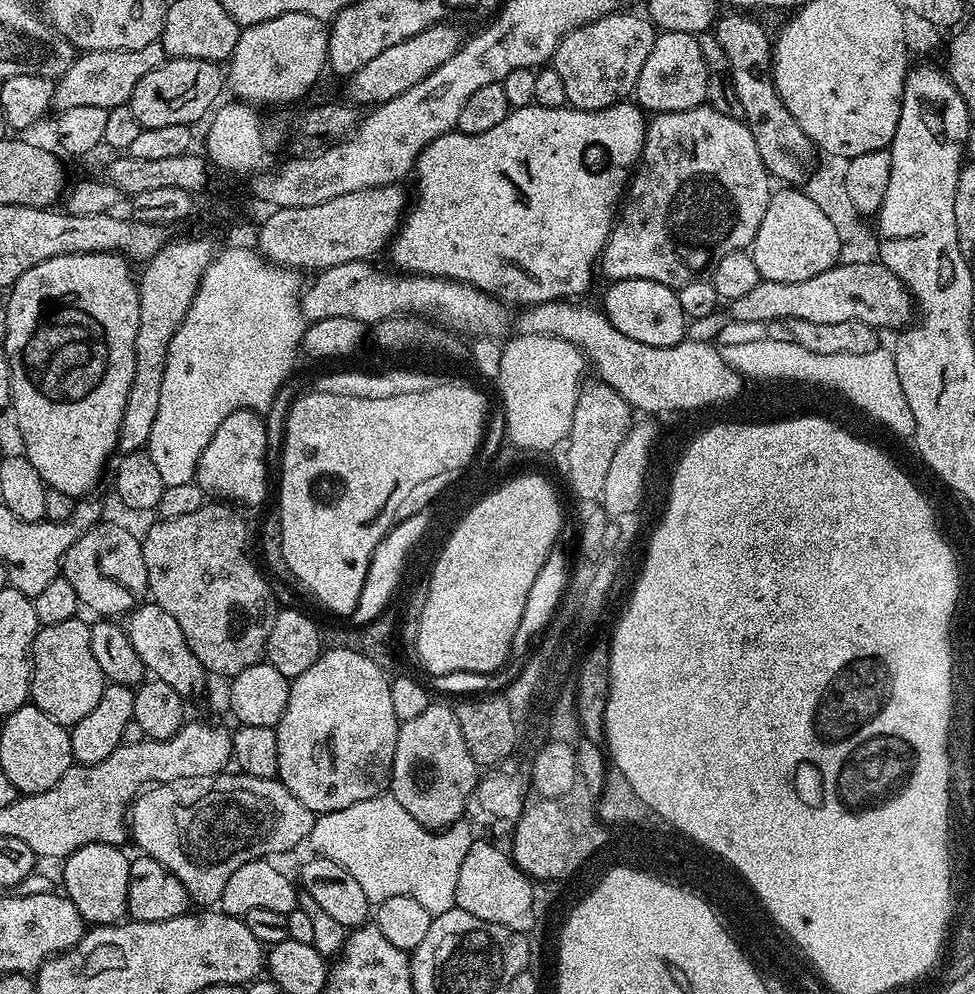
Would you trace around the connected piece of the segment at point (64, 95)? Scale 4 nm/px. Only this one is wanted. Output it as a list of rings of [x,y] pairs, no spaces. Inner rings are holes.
[[[159,40],[150,42],[150,46],[142,46],[142,50],[98,50],[77,55],[56,80],[52,108],[61,113],[74,110],[74,106],[102,106],[110,109],[128,104],[134,94],[134,86],[138,86],[138,82],[142,82],[142,78],[146,78],[150,70],[158,70],[158,66],[162,66],[165,59],[166,53]]]

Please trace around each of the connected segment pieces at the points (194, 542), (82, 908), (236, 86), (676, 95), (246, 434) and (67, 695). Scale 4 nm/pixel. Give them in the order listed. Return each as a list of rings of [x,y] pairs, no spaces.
[[[205,502],[194,514],[185,514],[183,518],[157,519],[142,536],[142,558],[148,571],[151,599],[182,626],[182,634],[205,673],[225,678],[265,659],[270,626],[278,611],[277,605],[272,605],[272,588],[267,578],[256,569],[248,553],[248,524],[235,511],[239,512],[224,502]]]
[[[91,844],[74,850],[62,861],[64,867],[63,895],[78,910],[78,914],[89,925],[119,924],[128,910],[128,879],[130,878],[130,856],[123,847],[114,844]]]
[[[297,12],[247,25],[226,64],[226,84],[232,87],[233,97],[253,106],[295,105],[295,100],[310,91],[328,68],[328,30],[325,21]]]
[[[660,32],[642,65],[642,74],[634,89],[634,100],[645,113],[681,112],[697,108],[708,98],[708,63],[695,36],[677,32]]]
[[[243,408],[230,414],[230,418],[226,418],[218,430],[214,430],[210,446],[206,446],[198,458],[194,483],[209,497],[236,506],[245,504],[248,508],[258,507],[268,496],[268,480],[264,475],[268,472],[269,429],[265,417],[259,412]]]
[[[77,618],[66,622],[43,625],[37,631],[30,659],[32,662],[31,703],[42,709],[54,722],[71,726],[77,724],[102,698],[106,681],[90,650],[90,627]]]

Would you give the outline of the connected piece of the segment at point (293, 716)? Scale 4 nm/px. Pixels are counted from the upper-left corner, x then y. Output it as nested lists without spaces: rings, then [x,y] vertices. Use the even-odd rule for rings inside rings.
[[[333,648],[321,651],[320,656],[306,670],[306,674],[298,674],[290,683],[290,698],[286,702],[286,714],[282,714],[279,724],[276,725],[276,737],[278,738],[278,770],[276,776],[281,784],[302,802],[313,814],[323,814],[334,810],[346,810],[346,806],[354,806],[354,802],[366,802],[366,798],[374,798],[385,791],[392,774],[392,763],[394,762],[394,750],[398,742],[401,721],[394,714],[394,706],[390,702],[390,680],[385,669],[370,662],[363,652],[355,648]]]

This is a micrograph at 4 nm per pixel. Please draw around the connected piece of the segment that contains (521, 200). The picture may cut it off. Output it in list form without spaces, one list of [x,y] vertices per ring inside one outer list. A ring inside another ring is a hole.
[[[533,102],[525,108],[511,109],[508,116],[502,118],[498,126],[486,130],[486,134],[471,136],[453,130],[434,138],[434,142],[427,144],[416,158],[416,205],[407,209],[396,235],[390,241],[392,260],[397,264],[395,267],[408,274],[440,276],[443,280],[458,280],[461,284],[470,284],[508,306],[531,306],[551,300],[583,297],[580,295],[592,284],[592,268],[594,272],[600,259],[600,251],[604,249],[604,244],[612,232],[612,225],[618,215],[618,205],[630,183],[630,173],[640,159],[640,152],[644,148],[645,127],[645,113],[632,102],[621,102],[593,112],[571,106],[547,108]]]

